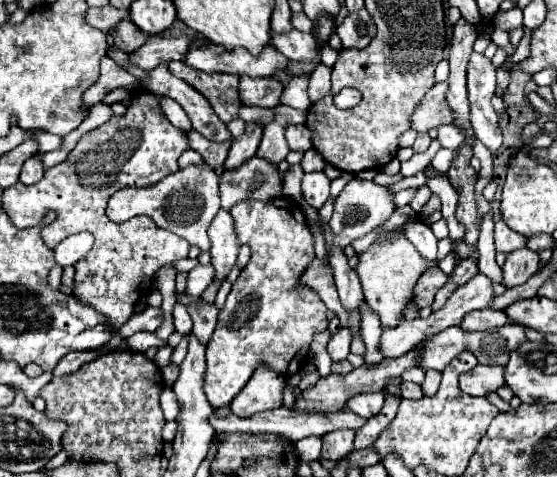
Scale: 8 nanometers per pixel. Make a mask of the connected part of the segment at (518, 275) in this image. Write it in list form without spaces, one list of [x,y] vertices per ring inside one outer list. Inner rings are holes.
[[[528,248],[516,250],[516,252],[508,254],[506,264],[502,266],[502,284],[504,284],[506,288],[520,286],[520,284],[524,284],[532,274],[538,272],[538,266],[540,266],[538,252],[528,250]]]

